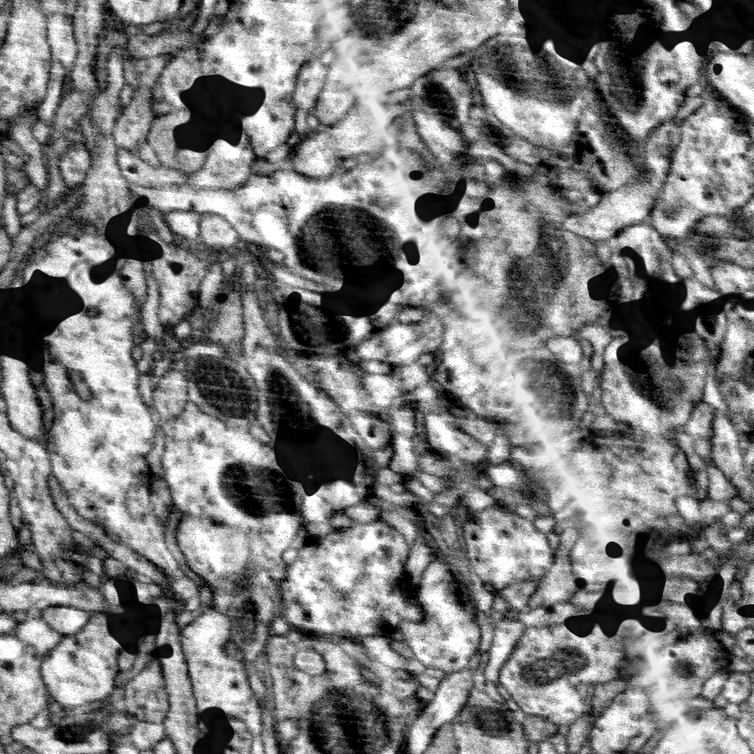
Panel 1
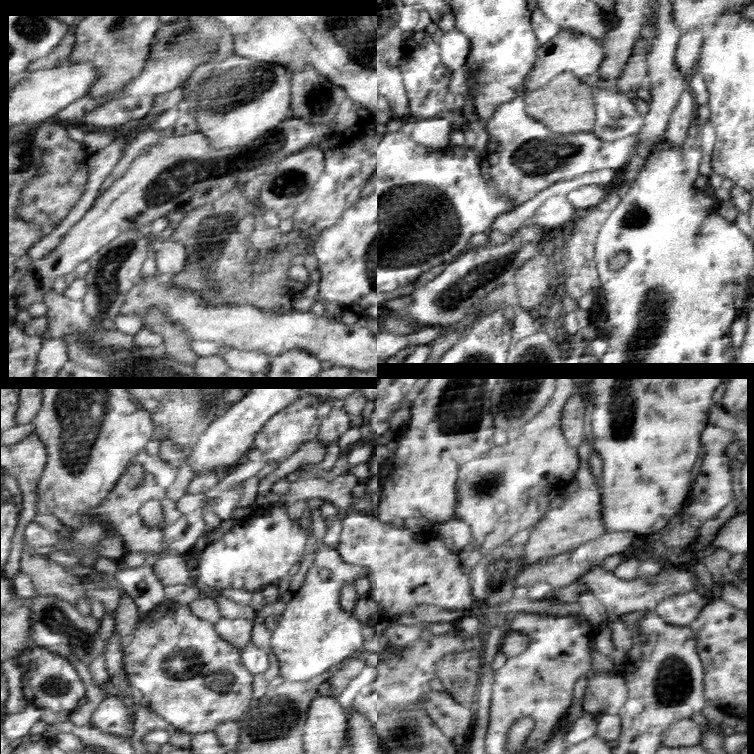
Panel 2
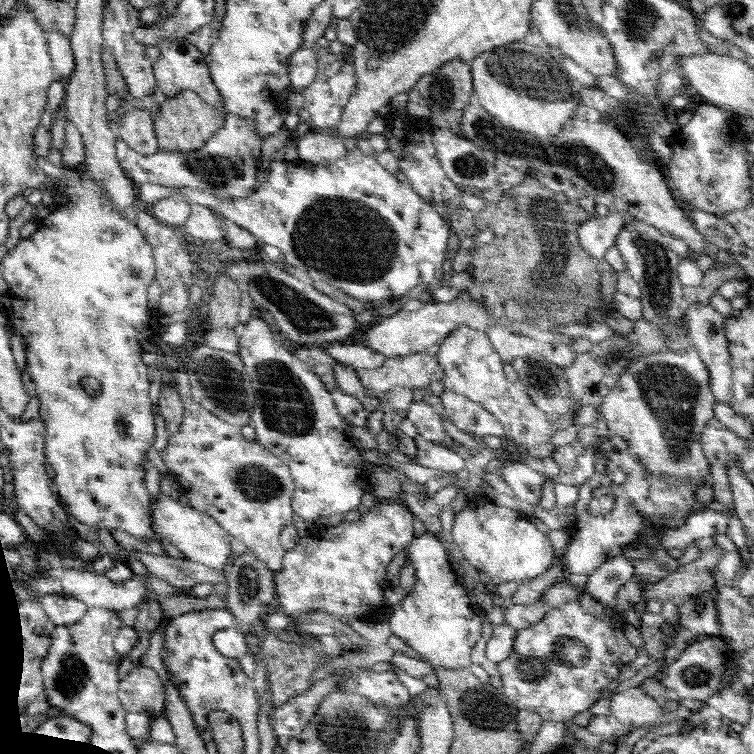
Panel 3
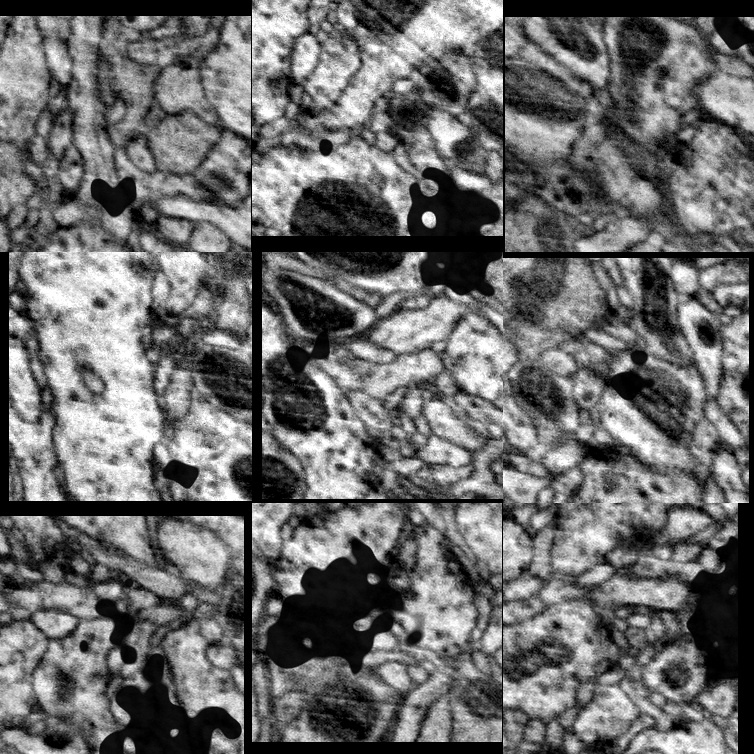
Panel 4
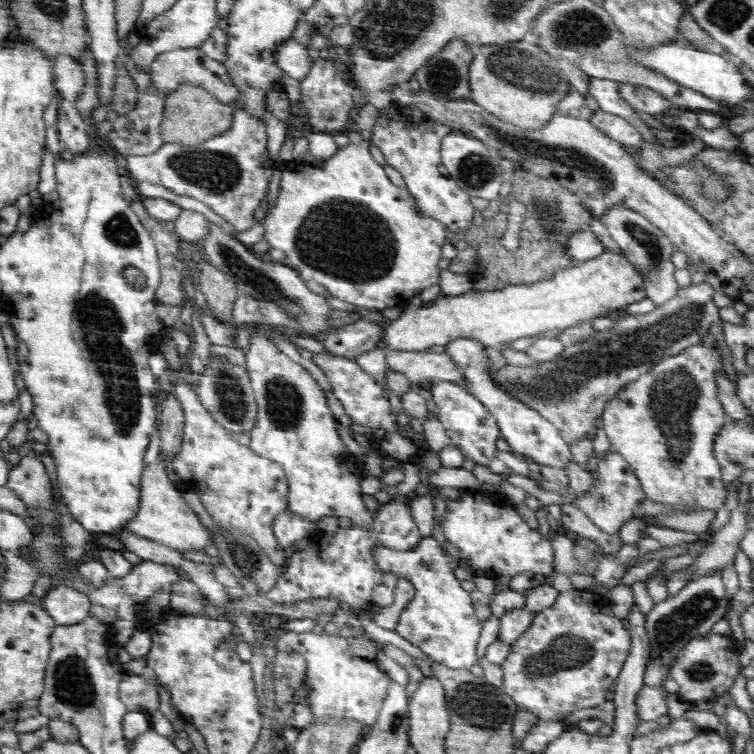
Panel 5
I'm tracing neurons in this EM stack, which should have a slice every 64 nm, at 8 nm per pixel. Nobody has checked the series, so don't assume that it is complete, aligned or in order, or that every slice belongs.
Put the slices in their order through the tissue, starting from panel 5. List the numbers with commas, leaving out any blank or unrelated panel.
5, 2, 3, 4, 1

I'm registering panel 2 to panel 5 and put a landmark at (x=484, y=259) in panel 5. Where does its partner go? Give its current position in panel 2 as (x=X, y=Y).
(x=277, y=274)

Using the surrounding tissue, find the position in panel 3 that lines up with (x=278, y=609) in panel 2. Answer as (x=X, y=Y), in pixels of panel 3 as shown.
(x=475, y=597)

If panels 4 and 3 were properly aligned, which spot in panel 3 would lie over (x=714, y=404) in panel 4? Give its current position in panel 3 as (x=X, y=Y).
(x=720, y=398)

